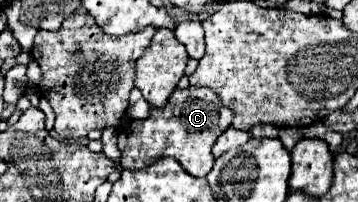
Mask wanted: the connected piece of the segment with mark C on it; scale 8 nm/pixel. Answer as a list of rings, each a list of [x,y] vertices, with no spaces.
[[[177,88],[163,108],[151,108],[149,118],[129,120],[117,128],[121,168],[141,170],[157,158],[175,158],[191,176],[207,176],[213,168],[211,146],[231,126],[235,112],[221,104],[213,88]]]

